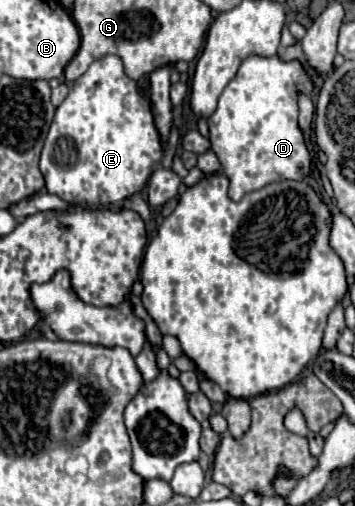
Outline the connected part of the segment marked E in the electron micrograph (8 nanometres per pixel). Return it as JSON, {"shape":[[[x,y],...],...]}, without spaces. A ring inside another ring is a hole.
{"shape":[[[102,56],[74,82],[62,106],[56,108],[40,170],[50,194],[66,202],[108,206],[140,194],[160,166],[162,152],[150,102],[124,72],[118,56]]]}

